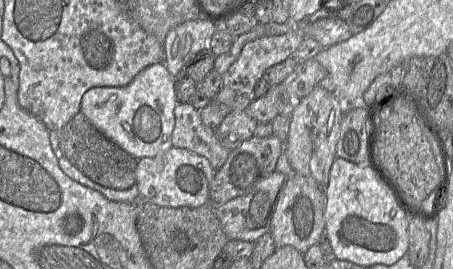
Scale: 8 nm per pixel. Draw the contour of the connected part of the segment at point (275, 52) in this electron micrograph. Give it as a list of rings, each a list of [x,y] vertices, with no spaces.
[[[304,20],[297,23],[296,27],[284,34],[266,35],[250,41],[244,45],[238,58],[222,75],[223,83],[215,99],[224,104],[229,112],[245,111],[253,99],[253,89],[258,80],[262,78],[264,71],[291,57],[304,39]]]

